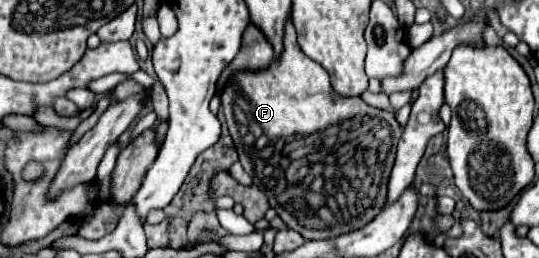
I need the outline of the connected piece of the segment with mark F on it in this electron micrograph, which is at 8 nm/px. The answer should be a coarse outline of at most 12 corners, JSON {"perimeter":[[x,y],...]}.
{"perimeter":[[292,20],[220,94],[240,164],[306,240],[384,208],[403,128],[334,96]]}

